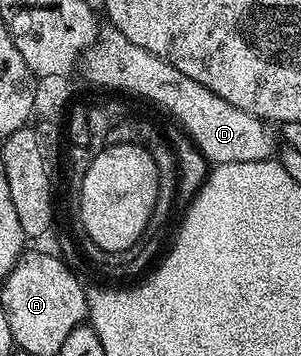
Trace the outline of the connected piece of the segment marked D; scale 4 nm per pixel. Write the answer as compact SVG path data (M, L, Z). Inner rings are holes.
M106 28L99 33L84 55L80 74L81 70L94 86L123 90L126 94L135 94L138 98L147 98L163 106L182 125L184 133L197 144L207 163L223 166L237 162L264 162L275 157L276 130L271 123L228 104L228 100L220 100L216 92L192 80L192 76L184 76L180 68L148 52L148 48L132 44L132 40L128 40L128 36L119 30Z

